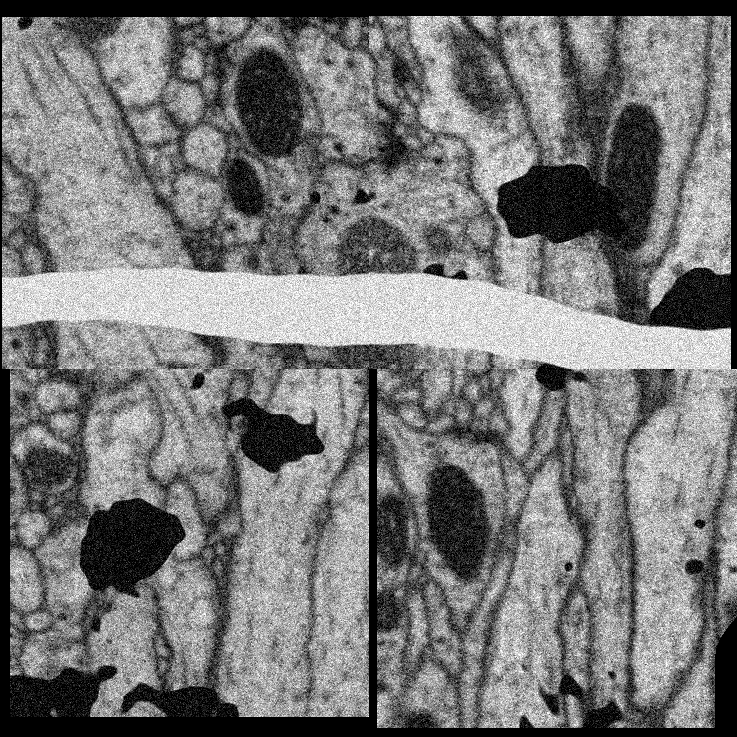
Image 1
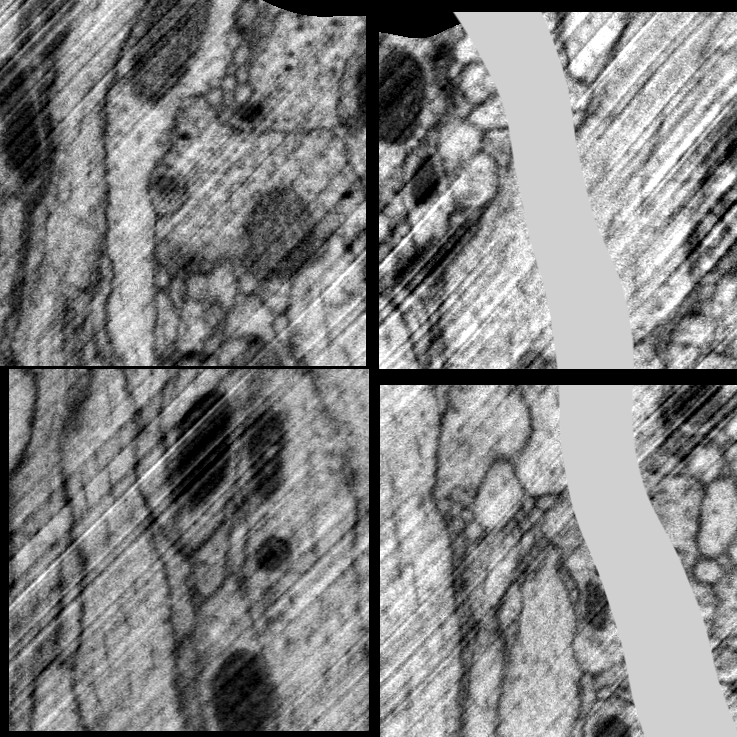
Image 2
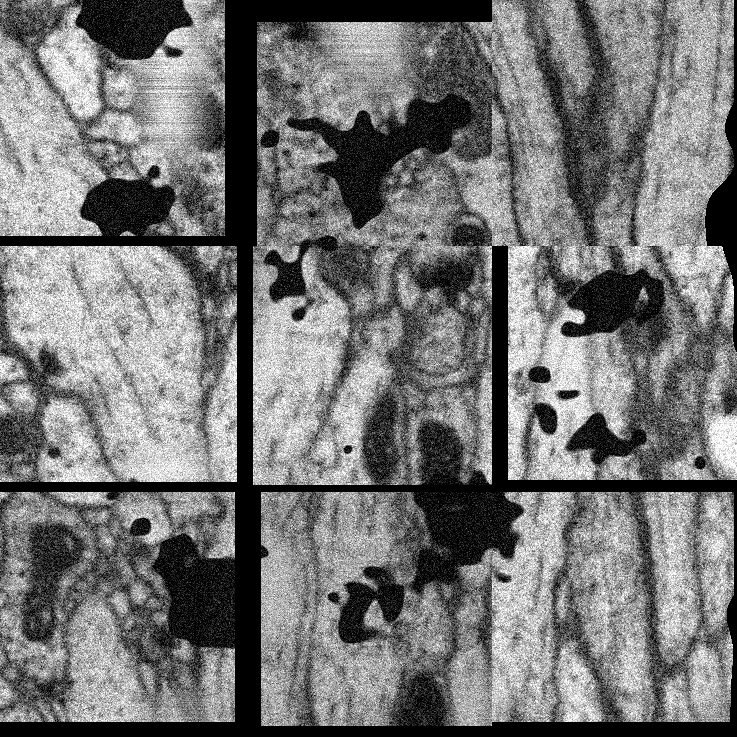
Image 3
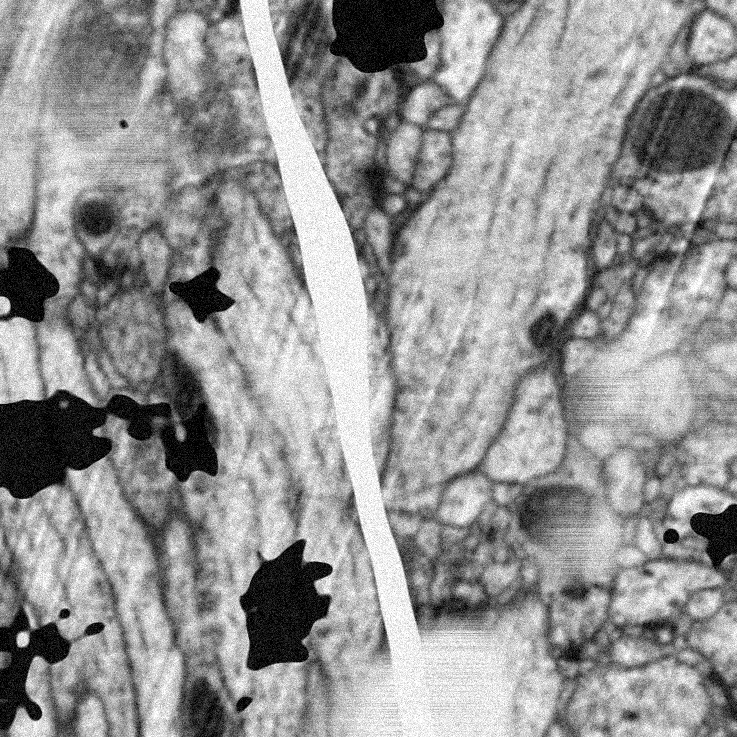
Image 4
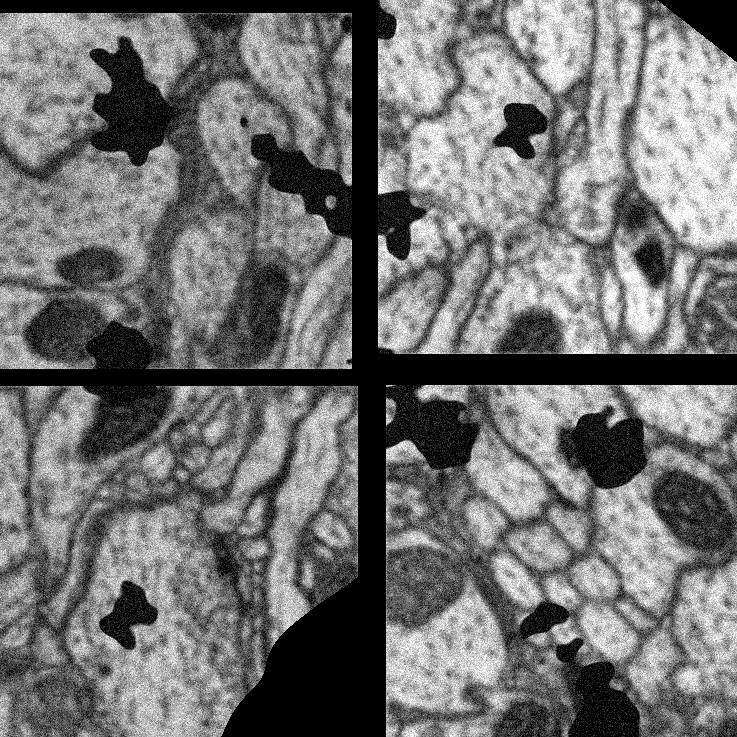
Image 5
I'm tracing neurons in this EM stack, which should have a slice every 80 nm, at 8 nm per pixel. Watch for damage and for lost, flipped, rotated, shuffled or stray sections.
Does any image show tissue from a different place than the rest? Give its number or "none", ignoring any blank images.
5

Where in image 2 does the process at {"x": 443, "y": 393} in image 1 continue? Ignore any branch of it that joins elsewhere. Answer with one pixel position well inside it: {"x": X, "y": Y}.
{"x": 223, "y": 288}

